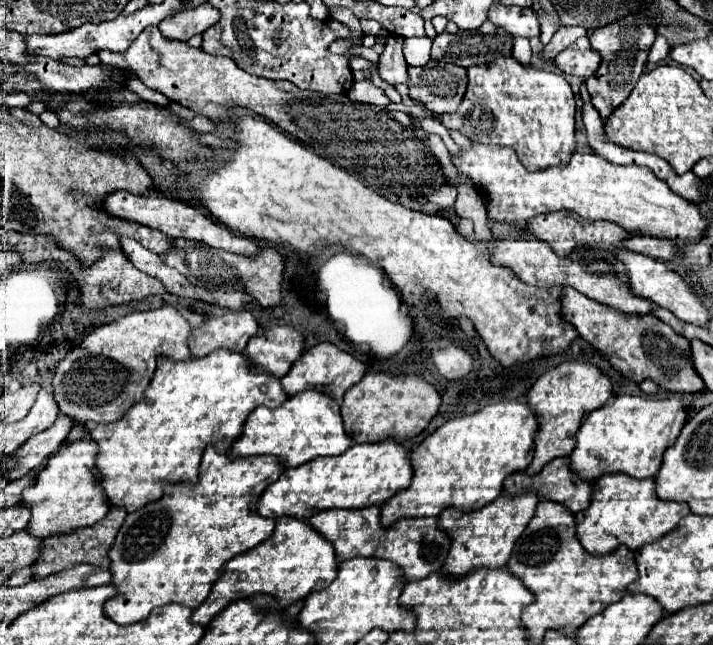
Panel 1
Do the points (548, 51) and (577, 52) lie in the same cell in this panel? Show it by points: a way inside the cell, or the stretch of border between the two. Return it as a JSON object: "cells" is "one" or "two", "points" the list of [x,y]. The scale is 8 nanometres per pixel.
{"cells":"two","points":[[553,60],[560,51],[572,45],[574,41],[588,36]]}

